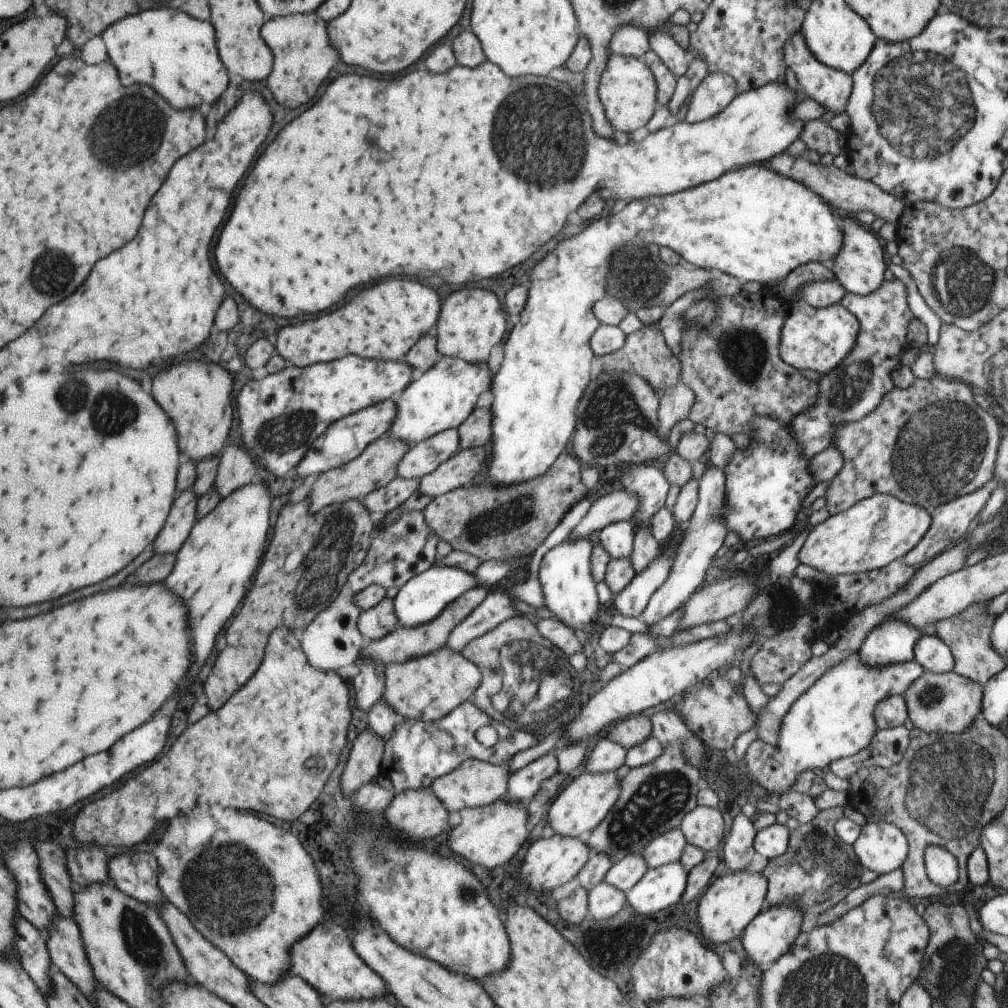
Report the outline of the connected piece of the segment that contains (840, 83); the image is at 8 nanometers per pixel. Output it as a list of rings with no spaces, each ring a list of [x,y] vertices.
[[[801,31],[796,32],[786,44],[786,62],[808,98],[820,102],[827,112],[837,115],[845,111],[844,108],[850,102],[851,92],[854,90],[854,77],[820,61],[808,48],[807,40]]]

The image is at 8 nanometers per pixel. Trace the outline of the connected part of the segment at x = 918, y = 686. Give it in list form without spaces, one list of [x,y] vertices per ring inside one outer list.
[[[925,670],[919,679],[904,691],[903,697],[907,704],[907,713],[913,726],[927,733],[961,733],[972,727],[982,702],[982,688],[978,682],[972,682],[966,676],[947,672],[936,674]]]

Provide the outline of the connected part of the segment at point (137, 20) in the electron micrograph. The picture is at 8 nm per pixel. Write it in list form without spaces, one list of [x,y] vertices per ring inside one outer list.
[[[160,8],[124,18],[122,22],[108,28],[102,36],[109,48],[111,61],[120,68],[120,74],[124,76],[124,84],[148,84],[156,88],[174,108],[190,110],[204,104],[216,104],[230,89],[232,74],[220,54],[219,33],[213,21],[198,20],[188,12],[176,12],[172,8]]]

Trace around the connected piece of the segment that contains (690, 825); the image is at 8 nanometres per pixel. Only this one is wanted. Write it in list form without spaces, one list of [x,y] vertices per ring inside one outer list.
[[[697,805],[688,812],[679,828],[687,838],[687,844],[694,844],[704,852],[715,851],[726,832],[721,810],[704,805]]]

